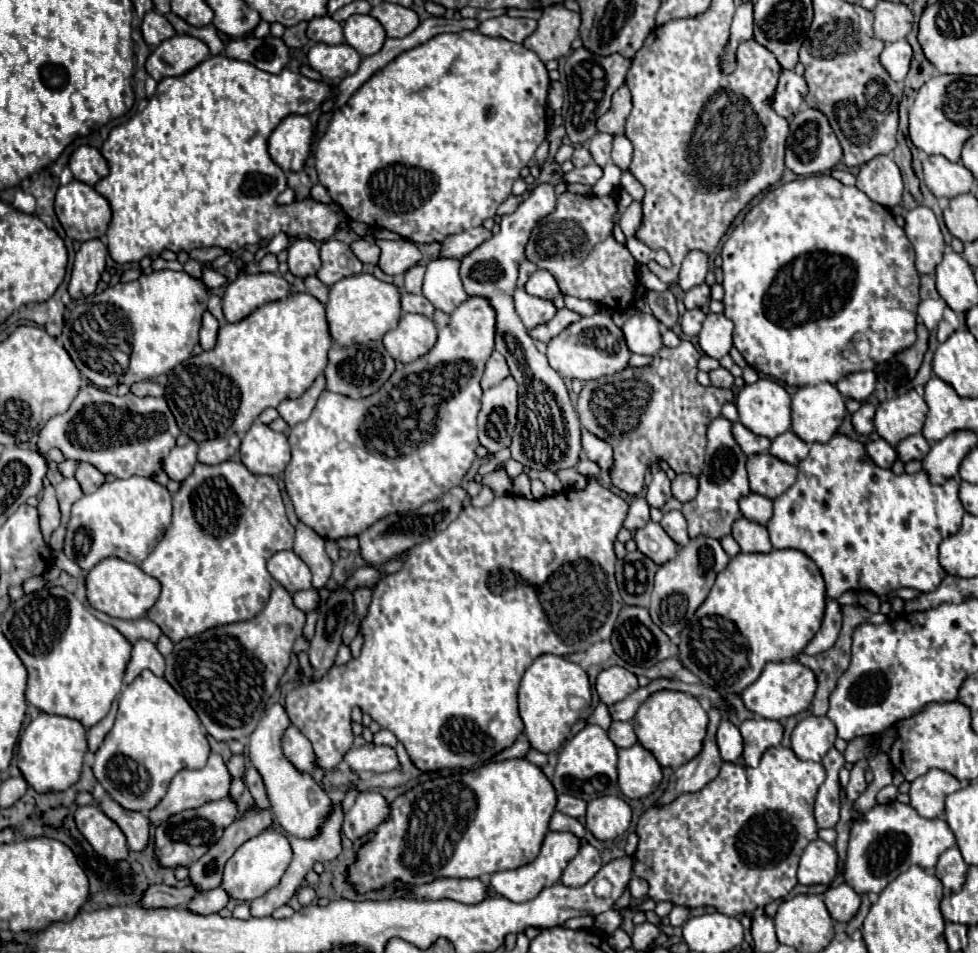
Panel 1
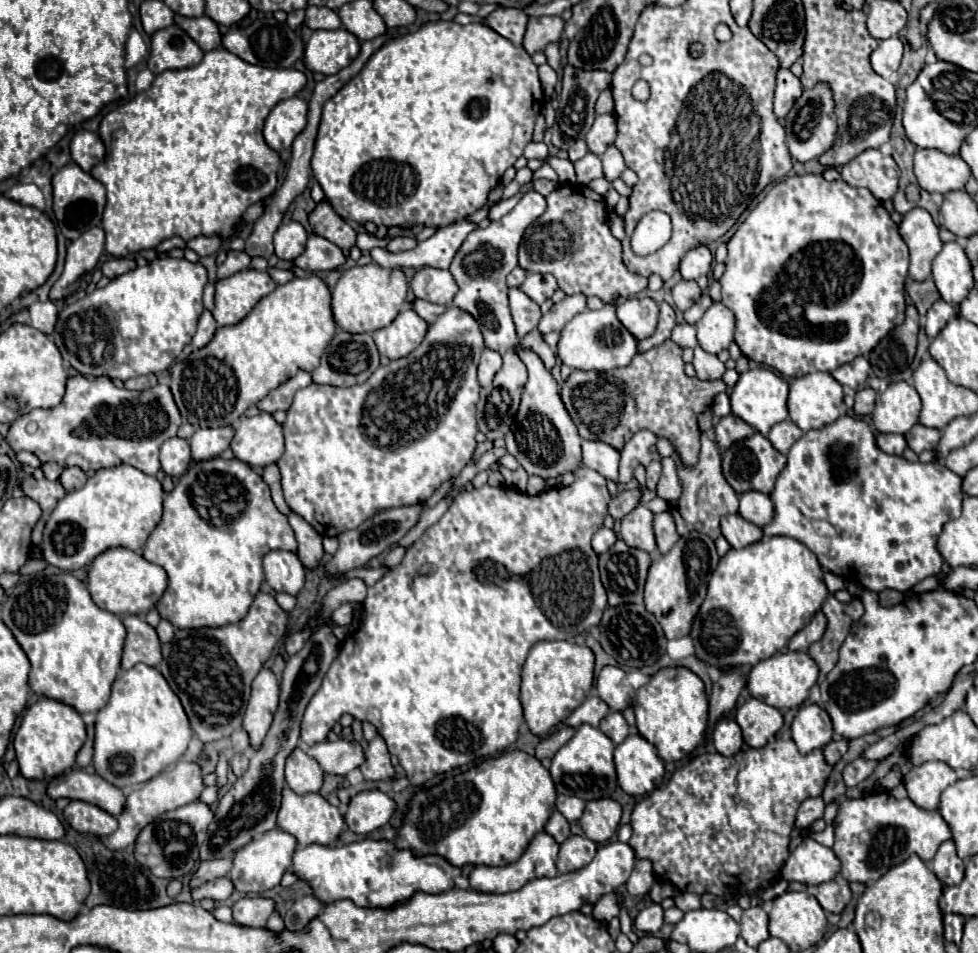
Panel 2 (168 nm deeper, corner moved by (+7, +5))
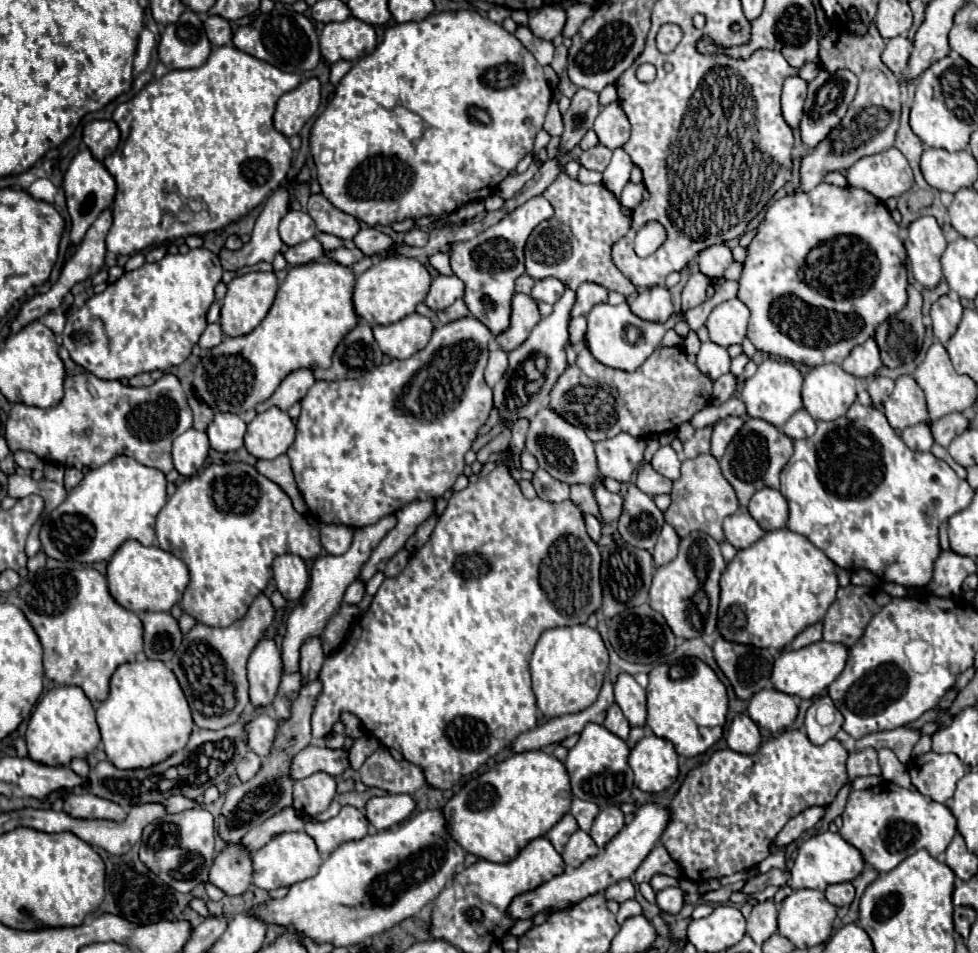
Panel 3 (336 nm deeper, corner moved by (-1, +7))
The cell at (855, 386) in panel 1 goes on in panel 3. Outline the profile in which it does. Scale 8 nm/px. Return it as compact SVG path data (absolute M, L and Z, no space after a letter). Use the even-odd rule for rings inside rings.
M870 337L862 345L856 345L850 351L850 355L842 361L842 369L854 377L874 377L880 367L882 367L882 359L874 337Z

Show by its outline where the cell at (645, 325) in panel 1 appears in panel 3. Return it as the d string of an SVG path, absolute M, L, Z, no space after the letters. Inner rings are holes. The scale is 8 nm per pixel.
M660 285L640 291L638 297L630 301L630 309L646 321L666 321L674 313L670 291Z

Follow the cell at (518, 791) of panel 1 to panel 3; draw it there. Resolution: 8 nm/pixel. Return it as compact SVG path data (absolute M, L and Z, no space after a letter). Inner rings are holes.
M524 751L466 783L442 813L450 835L464 851L492 863L508 863L532 839L544 837L570 811L570 803L570 777L564 763L544 751Z

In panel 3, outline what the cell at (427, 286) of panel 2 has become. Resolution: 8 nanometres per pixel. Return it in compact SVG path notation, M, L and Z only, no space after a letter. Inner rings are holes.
M438 275L432 281L430 293L428 293L424 303L436 313L436 311L442 311L442 309L450 307L462 295L464 295L464 285L462 285L462 281L456 275L450 275L450 277Z

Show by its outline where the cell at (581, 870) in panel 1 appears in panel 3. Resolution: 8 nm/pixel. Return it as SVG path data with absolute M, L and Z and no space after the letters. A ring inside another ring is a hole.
M576 831L570 839L568 839L568 843L566 843L566 847L564 847L564 853L562 853L562 859L564 859L564 863L566 863L566 867L568 869L576 869L576 867L580 867L586 859L590 859L590 857L594 857L594 855L598 855L600 853L600 849L594 845L594 841L592 841L592 837L586 833L586 831Z

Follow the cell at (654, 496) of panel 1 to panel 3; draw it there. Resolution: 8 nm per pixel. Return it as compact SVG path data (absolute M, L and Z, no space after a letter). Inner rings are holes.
M670 445L660 447L660 449L656 451L656 455L652 457L650 463L654 465L654 469L656 469L660 475L664 475L664 477L668 477L668 479L672 479L672 481L676 481L676 479L680 477L680 465L682 465L682 461L680 461L680 457L676 455L676 451L674 451Z

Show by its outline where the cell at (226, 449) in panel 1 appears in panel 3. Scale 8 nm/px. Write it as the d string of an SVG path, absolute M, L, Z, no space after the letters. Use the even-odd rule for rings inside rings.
M216 413L214 421L208 427L210 447L214 451L236 451L244 445L246 423L234 413Z

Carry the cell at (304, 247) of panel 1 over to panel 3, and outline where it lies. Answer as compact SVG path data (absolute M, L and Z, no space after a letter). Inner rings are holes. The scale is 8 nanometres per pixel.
M290 209L280 219L280 239L286 245L298 245L302 241L312 239L316 233L318 233L318 229L314 225L314 219L304 211Z

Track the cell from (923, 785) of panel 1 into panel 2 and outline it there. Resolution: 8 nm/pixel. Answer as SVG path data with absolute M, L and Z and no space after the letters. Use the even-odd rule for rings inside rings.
M928 761L912 767L904 775L902 783L908 791L908 799L920 809L936 809L940 803L940 793L956 783L956 773L950 765L942 761Z

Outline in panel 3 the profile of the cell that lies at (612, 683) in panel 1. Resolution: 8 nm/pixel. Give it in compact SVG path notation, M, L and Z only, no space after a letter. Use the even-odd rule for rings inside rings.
M622 673L614 683L614 697L626 715L630 727L646 725L646 691L634 681L632 675Z

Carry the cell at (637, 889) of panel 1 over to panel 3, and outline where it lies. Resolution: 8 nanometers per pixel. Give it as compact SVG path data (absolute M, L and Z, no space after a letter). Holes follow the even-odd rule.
M660 843L650 851L650 855L636 869L634 881L636 883L648 883L650 877L654 877L656 873L670 873L670 877L680 877L682 875L682 867L668 855L666 847L660 845Z

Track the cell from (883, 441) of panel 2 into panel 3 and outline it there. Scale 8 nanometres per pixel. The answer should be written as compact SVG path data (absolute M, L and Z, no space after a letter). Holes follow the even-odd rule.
M918 423L914 427L904 429L902 439L906 441L906 445L910 445L910 449L916 451L930 451L930 447L934 445L930 423Z

